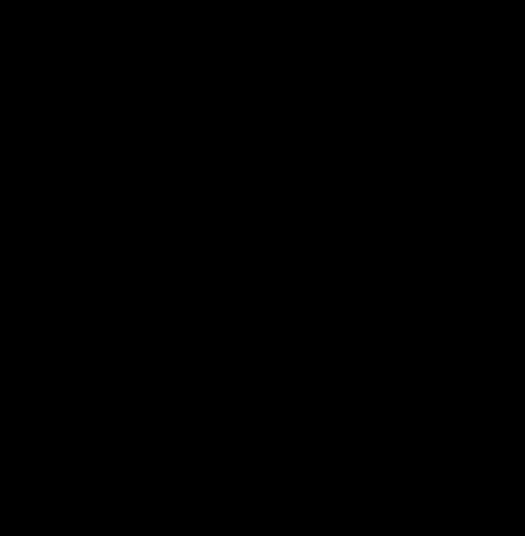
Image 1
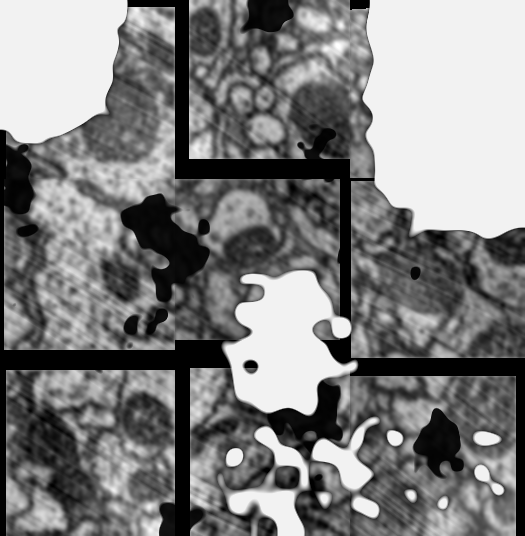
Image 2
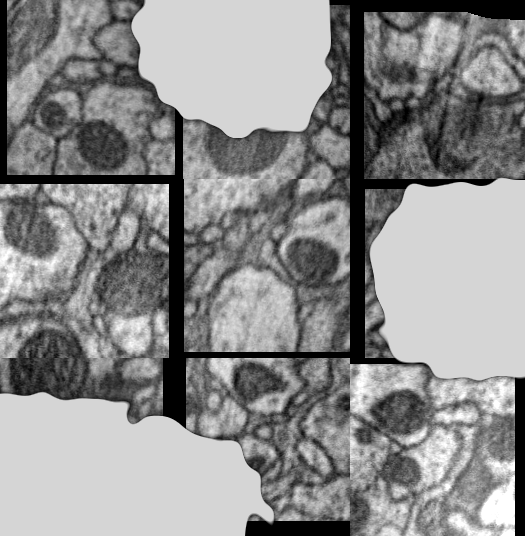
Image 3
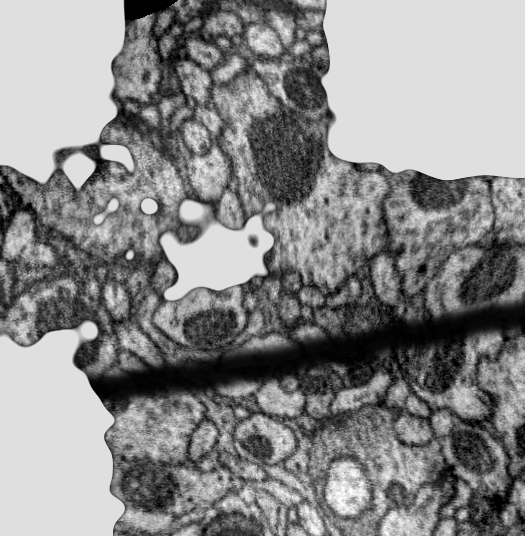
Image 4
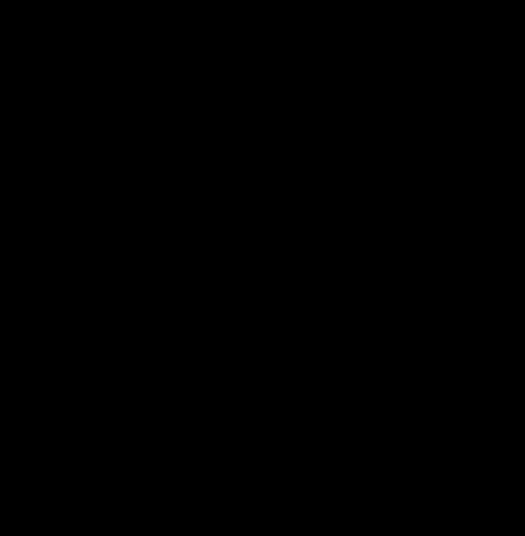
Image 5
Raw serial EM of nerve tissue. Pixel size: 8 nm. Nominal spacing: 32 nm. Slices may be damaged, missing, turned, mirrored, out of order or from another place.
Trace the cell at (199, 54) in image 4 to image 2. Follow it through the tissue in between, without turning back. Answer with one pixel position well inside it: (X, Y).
(283, 42)

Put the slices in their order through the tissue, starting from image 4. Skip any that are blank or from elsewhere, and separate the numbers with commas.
4, 3, 2

